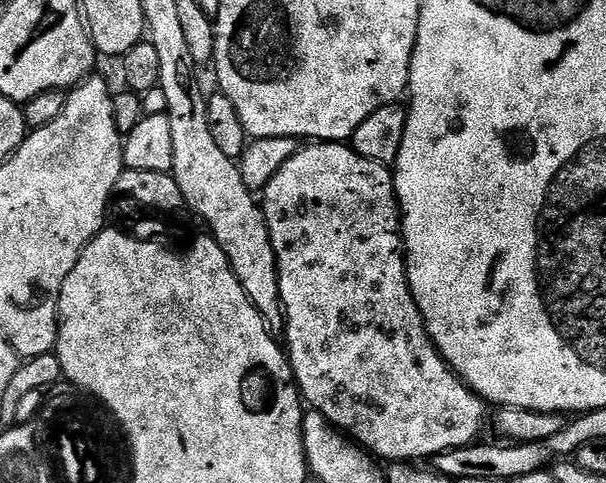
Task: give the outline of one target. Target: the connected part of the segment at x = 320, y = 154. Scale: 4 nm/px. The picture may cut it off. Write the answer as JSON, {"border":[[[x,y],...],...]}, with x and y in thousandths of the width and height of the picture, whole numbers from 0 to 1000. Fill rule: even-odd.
{"border":[[[517,294],[492,304],[490,315],[474,327],[429,400],[427,420],[437,445],[441,476],[447,484],[447,509],[454,518],[460,559],[460,609],[470,638],[467,712],[498,830],[515,851],[533,857],[533,865],[540,865],[551,886],[568,894],[604,936],[635,957],[701,957],[726,936],[782,917],[792,905],[787,901],[804,886],[804,836],[741,764],[741,754],[728,739],[715,702],[705,692],[701,663],[675,598],[668,557],[668,501],[662,493],[662,433],[655,429],[647,354],[634,340],[599,327],[568,296]]]}

